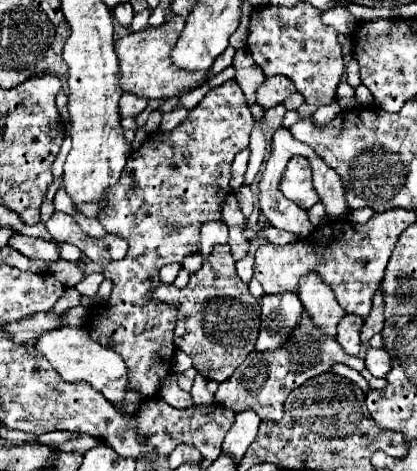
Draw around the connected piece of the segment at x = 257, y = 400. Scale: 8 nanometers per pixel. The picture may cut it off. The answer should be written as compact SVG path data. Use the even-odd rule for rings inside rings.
M304 311L298 329L294 331L292 339L286 345L280 347L278 351L266 351L266 353L252 351L252 355L248 355L248 359L244 359L244 363L232 373L232 377L228 377L224 383L220 383L220 387L214 395L214 401L222 407L232 409L234 413L256 411L262 421L278 423L282 419L282 405L284 405L286 397L290 395L290 391L300 387L304 381L328 371L332 363L346 363L348 367L352 367L356 371L362 371L366 367L364 359L346 355L336 339L324 337L314 327L308 313Z

